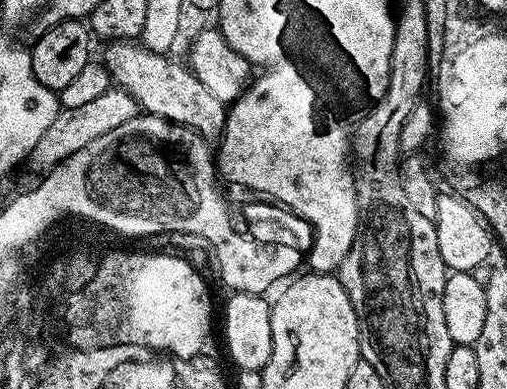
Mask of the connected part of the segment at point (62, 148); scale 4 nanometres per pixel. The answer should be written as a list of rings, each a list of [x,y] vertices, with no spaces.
[[[110,86],[107,93],[102,93],[100,97],[95,97],[95,101],[87,101],[87,105],[82,105],[79,109],[70,111],[61,109],[58,113],[58,120],[47,131],[47,135],[40,141],[38,147],[34,149],[31,156],[31,164],[40,173],[48,173],[58,164],[62,164],[68,159],[80,156],[80,151],[84,147],[92,145],[96,139],[101,139],[104,135],[112,136],[121,130],[127,121],[136,119],[139,108],[133,100],[120,87]]]

